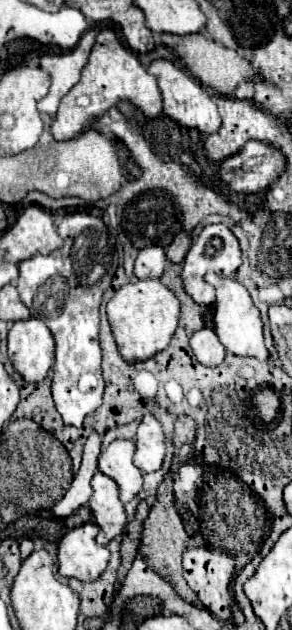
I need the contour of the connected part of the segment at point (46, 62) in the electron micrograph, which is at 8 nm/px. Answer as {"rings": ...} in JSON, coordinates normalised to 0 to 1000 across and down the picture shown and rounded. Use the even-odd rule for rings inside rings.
{"rings":[[[305,48],[284,54],[284,60],[271,63],[271,73],[257,73],[250,83],[236,79],[223,86],[140,89],[134,105],[168,117],[175,140],[168,140],[168,149],[134,159],[127,165],[134,178],[188,184],[209,156],[271,130],[271,117],[298,102],[318,70],[325,70],[325,51]]]}

